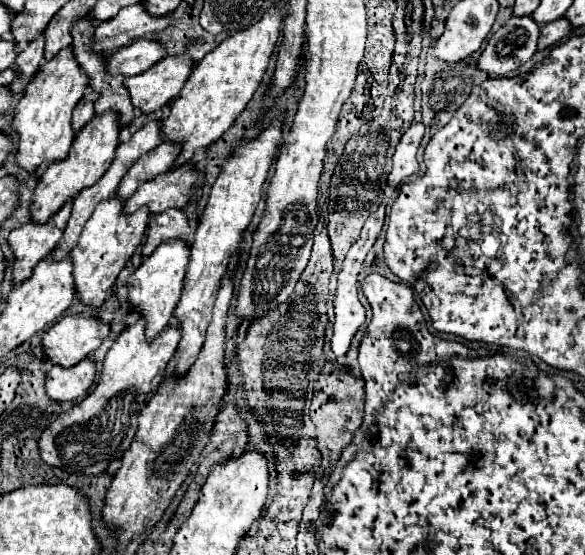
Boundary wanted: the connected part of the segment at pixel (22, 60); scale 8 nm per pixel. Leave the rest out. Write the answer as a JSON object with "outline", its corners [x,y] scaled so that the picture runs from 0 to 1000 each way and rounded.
{"outline":[[[68,61],[62,65],[62,72],[48,76],[48,83],[31,97],[31,108],[27,108],[31,126],[41,133],[44,144],[51,144],[62,133],[72,105],[75,105],[75,65]]]}

